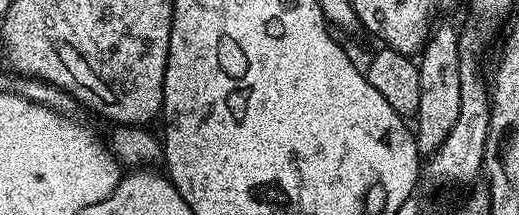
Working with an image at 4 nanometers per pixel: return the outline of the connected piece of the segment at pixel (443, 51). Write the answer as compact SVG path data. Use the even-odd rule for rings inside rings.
M442 24L433 29L426 47L417 61L420 74L420 106L416 113L416 139L419 153L433 154L456 124L460 114L460 53L458 45L459 29L450 24Z

